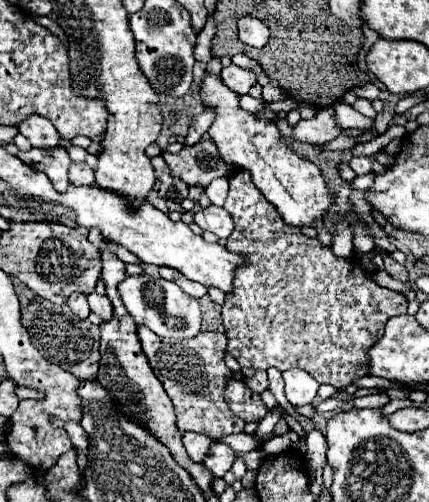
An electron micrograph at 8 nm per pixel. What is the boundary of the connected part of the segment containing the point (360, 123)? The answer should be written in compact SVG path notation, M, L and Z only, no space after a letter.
M337 103L335 105L335 123L341 125L341 129L375 129L375 119L363 117L357 113L351 105L347 103Z

